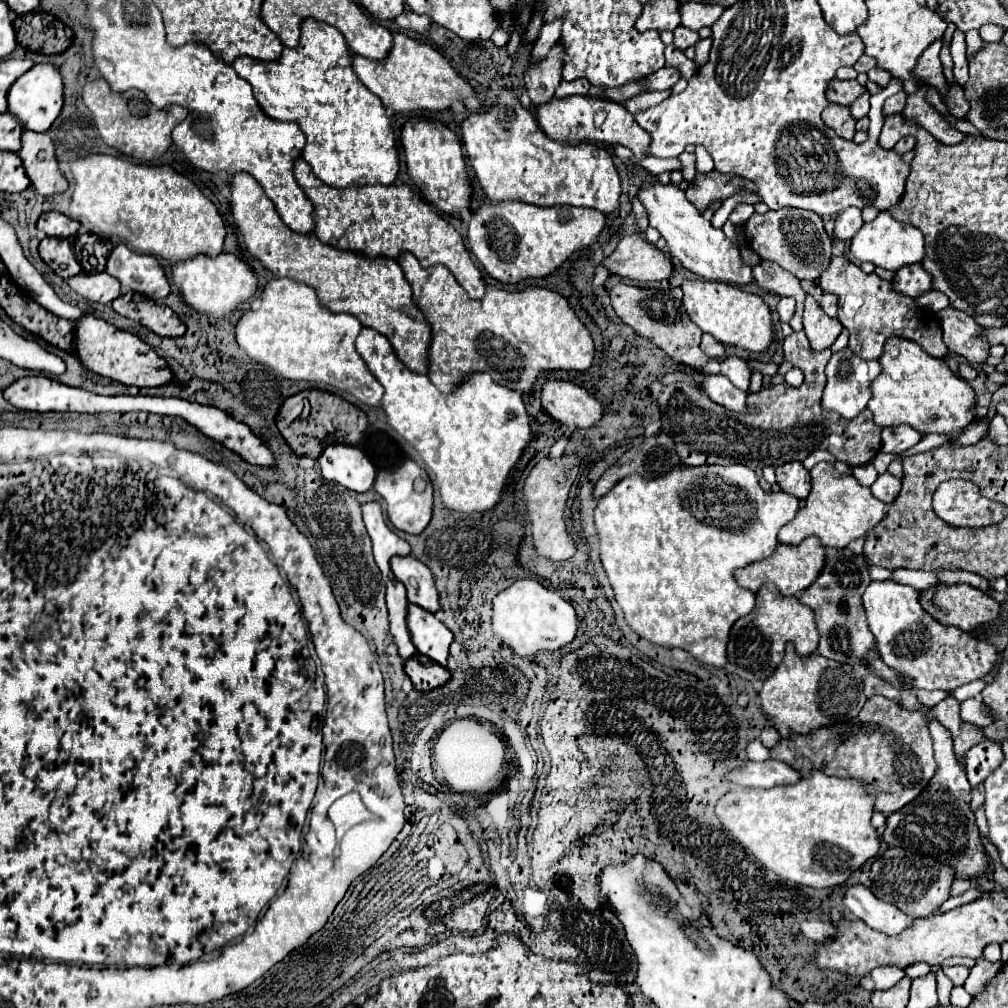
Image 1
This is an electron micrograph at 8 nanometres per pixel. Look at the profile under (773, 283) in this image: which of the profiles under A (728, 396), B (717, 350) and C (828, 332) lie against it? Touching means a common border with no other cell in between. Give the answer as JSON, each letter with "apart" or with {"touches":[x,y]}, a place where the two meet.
{"A":"apart","B":"apart","C":{"touches":[804,302]}}

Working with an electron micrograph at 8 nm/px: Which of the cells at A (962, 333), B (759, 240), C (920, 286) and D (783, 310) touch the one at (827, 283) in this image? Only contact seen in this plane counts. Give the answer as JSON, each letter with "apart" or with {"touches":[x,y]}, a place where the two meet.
{"A":{"touches":[942,331]},"B":{"touches":[825,269]},"C":{"touches":[899,291]},"D":"apart"}

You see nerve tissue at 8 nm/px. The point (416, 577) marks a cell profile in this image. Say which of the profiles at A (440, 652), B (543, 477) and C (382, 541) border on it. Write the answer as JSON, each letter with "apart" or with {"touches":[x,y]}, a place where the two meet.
{"A":{"touches":[421,607]},"B":"apart","C":{"touches":[389,561]}}

